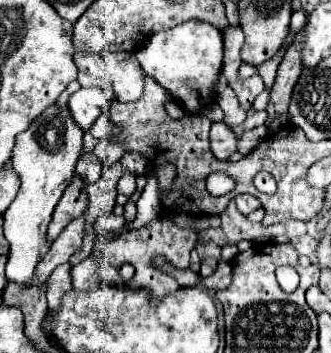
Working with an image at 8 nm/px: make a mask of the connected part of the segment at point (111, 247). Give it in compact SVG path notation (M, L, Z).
M159 217L159 219L151 221L147 227L121 233L113 241L105 241L105 237L99 235L95 239L95 251L103 251L103 259L109 265L121 267L121 265L129 263L135 267L135 277L127 283L127 289L147 291L153 299L163 299L163 297L179 291L181 285L177 283L177 279L171 273L159 269L159 265L155 263L155 257L163 257L165 263L169 263L175 269L189 269L189 253L195 247L195 241L197 241L195 231L173 225L173 221L169 217Z

